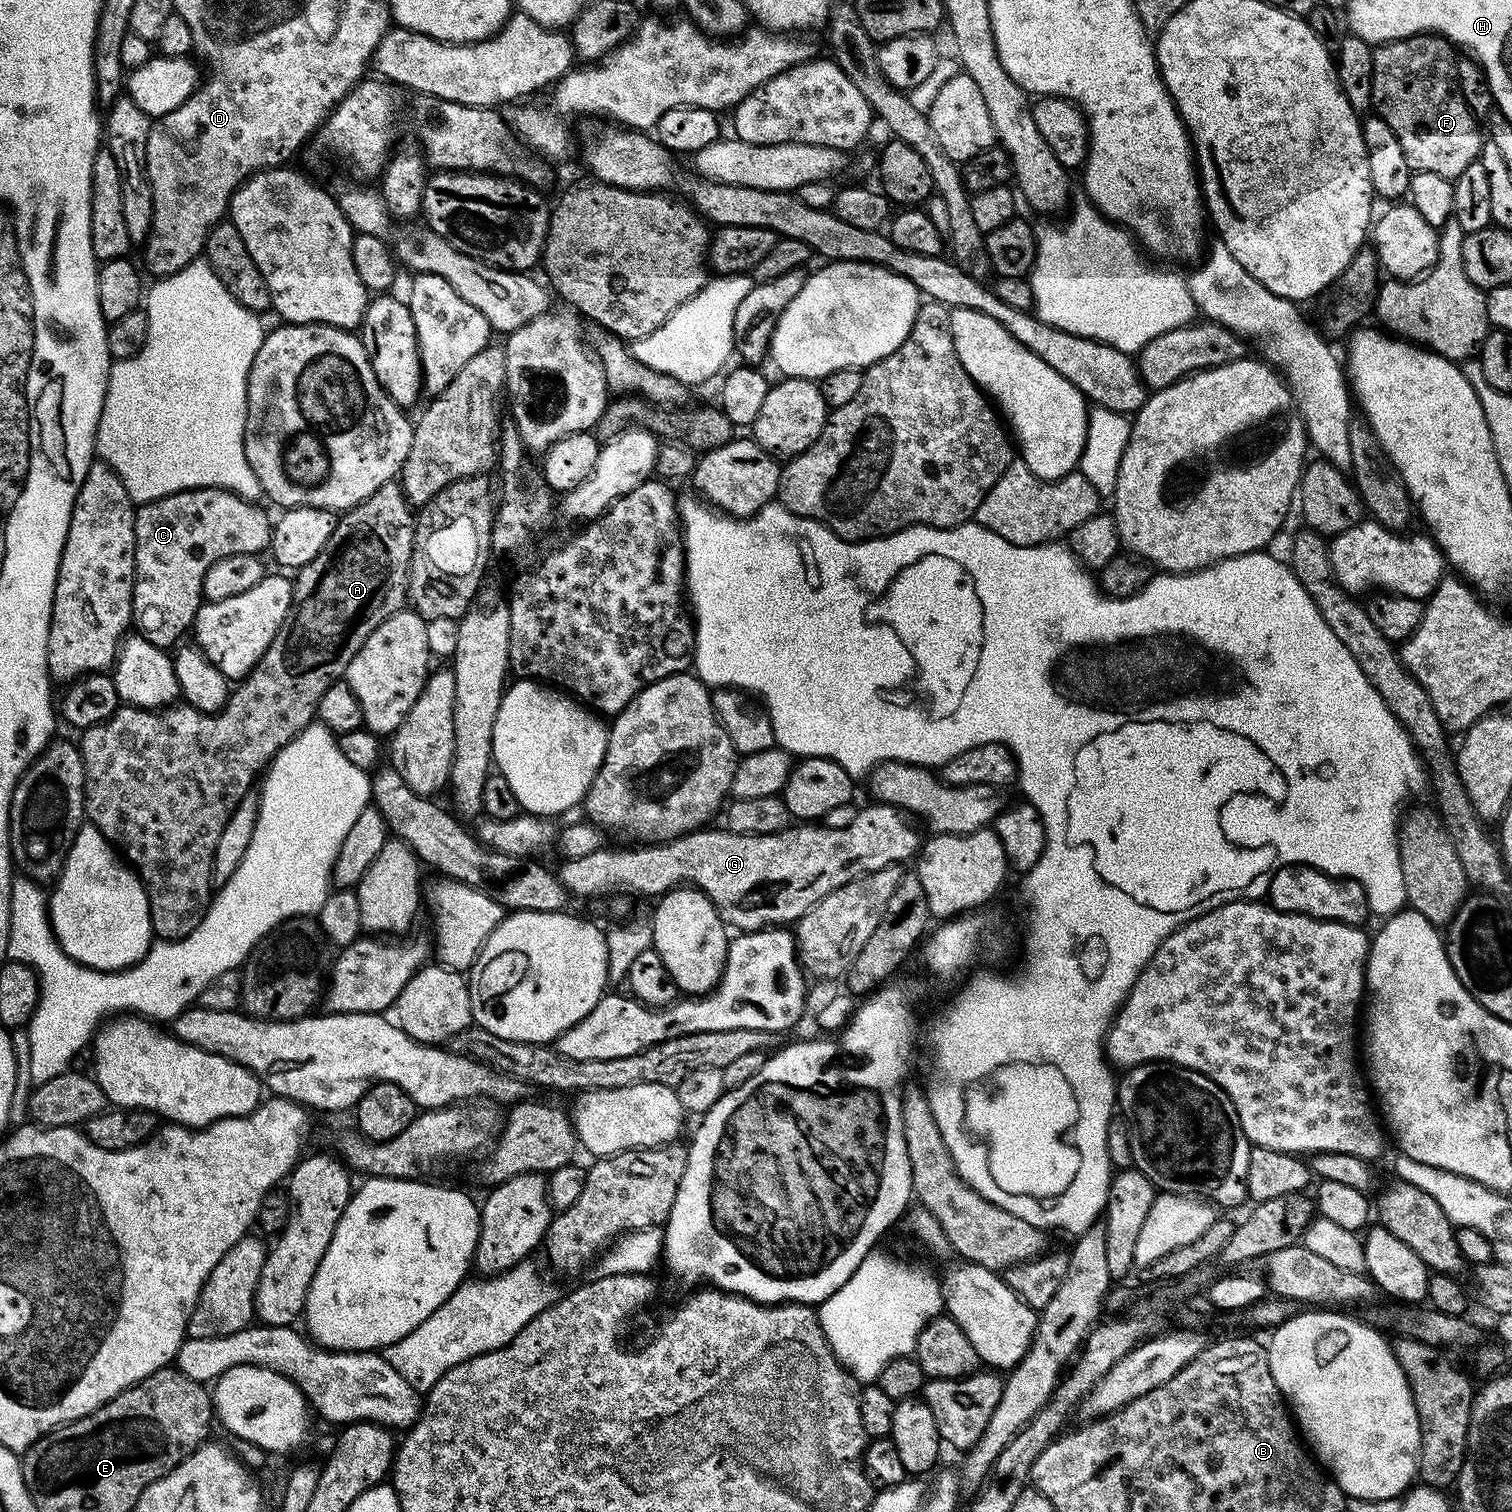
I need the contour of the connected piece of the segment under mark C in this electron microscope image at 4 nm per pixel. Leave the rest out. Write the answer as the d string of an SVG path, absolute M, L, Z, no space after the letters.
M188 488L136 508L136 577L132 587L132 623L146 642L168 650L176 639L196 623L196 612L204 600L202 578L206 570L230 554L260 554L272 543L273 521L259 503L244 500L225 488Z

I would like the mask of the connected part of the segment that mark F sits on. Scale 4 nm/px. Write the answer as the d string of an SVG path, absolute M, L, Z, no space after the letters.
M1439 34L1407 36L1373 51L1372 108L1394 130L1413 172L1442 174L1454 181L1466 166L1477 163L1482 124L1466 106L1456 77L1454 45Z

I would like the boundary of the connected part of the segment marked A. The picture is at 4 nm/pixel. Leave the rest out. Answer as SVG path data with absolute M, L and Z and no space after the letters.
M388 480L382 486L378 486L378 490L374 490L374 494L370 494L370 498L366 498L358 506L349 508L347 512L343 513L336 521L334 534L330 534L330 542L326 542L326 546L322 546L318 558L314 558L314 562L302 566L295 573L292 585L292 605L274 638L274 642L270 642L266 654L262 654L262 658L249 670L247 676L229 691L228 700L219 712L199 712L196 708L183 702L159 710L121 706L101 724L85 728L79 733L78 747L84 767L84 814L87 823L92 824L107 838L113 848L131 865L140 881L144 883L144 891L148 894L152 930L161 941L186 938L202 922L214 895L212 883L214 846L218 846L218 837L222 835L222 830L226 830L226 822L230 822L230 814L234 814L238 802L253 791L252 779L255 778L256 772L263 773L266 765L275 757L276 753L294 740L302 729L316 720L316 707L322 694L326 694L326 690L330 690L332 683L347 673L354 654L358 654L358 650L362 650L366 638L370 638L370 634L374 634L374 630L378 630L378 626L382 626L382 622L386 622L386 618L390 618L395 612L401 611L405 607L408 599L408 571L410 570L415 533L416 516L413 505L409 504L404 497L399 483L396 480Z

